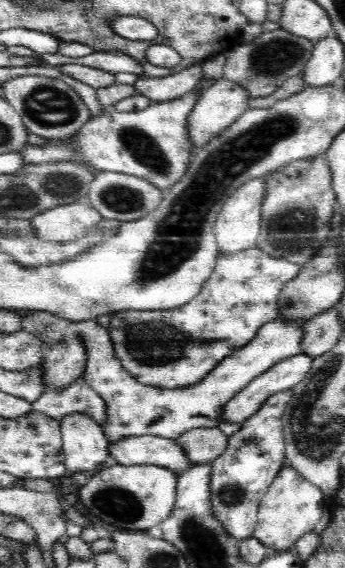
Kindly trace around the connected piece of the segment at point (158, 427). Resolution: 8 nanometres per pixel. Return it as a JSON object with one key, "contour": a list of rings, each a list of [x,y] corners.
{"contour":[[[277,318],[263,324],[247,345],[225,357],[199,384],[180,389],[160,389],[135,380],[114,352],[110,333],[97,319],[73,322],[68,330],[85,344],[87,365],[82,378],[103,400],[107,421],[103,431],[107,443],[131,436],[159,436],[175,439],[195,428],[213,428],[219,422],[223,407],[233,395],[250,385],[261,373],[277,362],[301,353],[301,341],[307,322],[291,322]]]}

